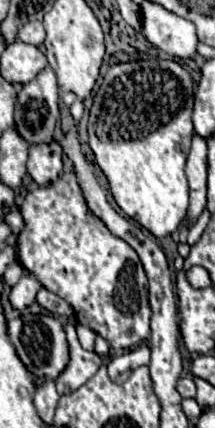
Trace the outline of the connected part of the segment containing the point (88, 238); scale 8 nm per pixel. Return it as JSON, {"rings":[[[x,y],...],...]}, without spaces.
{"rings":[[[68,172],[60,176],[50,186],[36,188],[26,194],[24,204],[20,206],[24,216],[24,230],[18,236],[18,260],[26,266],[38,282],[50,292],[64,298],[76,314],[76,320],[82,326],[90,326],[96,334],[108,340],[110,348],[130,348],[150,338],[150,304],[148,304],[148,286],[146,274],[138,254],[122,240],[110,234],[110,230],[88,210],[82,190],[76,182],[76,174]]]}

